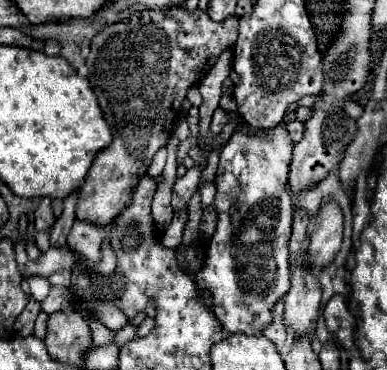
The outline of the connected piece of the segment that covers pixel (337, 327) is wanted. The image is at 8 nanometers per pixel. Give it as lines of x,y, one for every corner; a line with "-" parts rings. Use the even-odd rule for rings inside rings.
333,296
323,310
327,330
343,344
343,346
353,346
353,330
355,330
355,318
347,310
345,302
341,296

